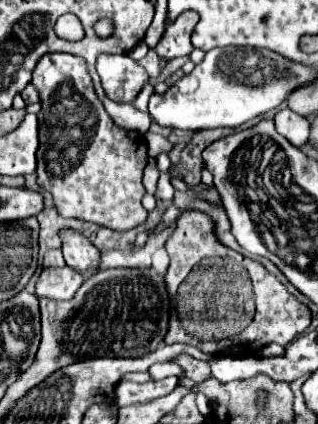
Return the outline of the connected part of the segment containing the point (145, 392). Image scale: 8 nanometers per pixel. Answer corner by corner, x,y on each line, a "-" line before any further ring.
176,376
158,380
158,382
146,382
146,384
134,384
134,382
120,382
116,386
116,404
118,406
132,406
132,404
146,404
154,398
170,394
178,384

